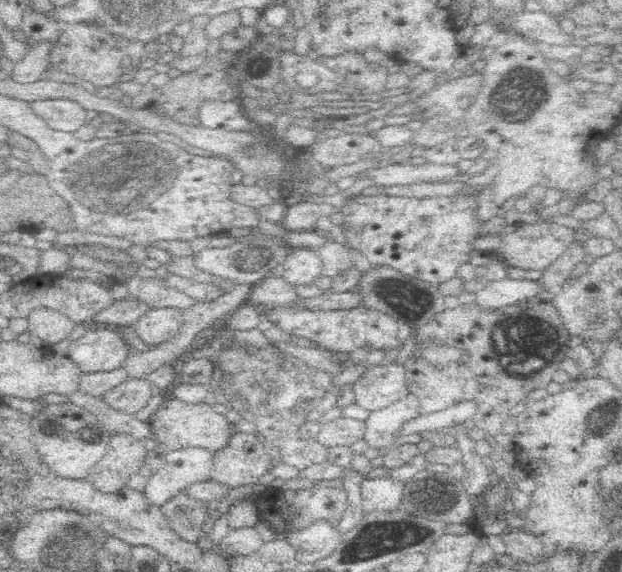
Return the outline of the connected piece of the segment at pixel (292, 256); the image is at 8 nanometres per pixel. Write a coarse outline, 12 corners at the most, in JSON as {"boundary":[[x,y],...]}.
{"boundary":[[309,249],[289,251],[283,277],[311,285],[321,275],[321,259]]}

